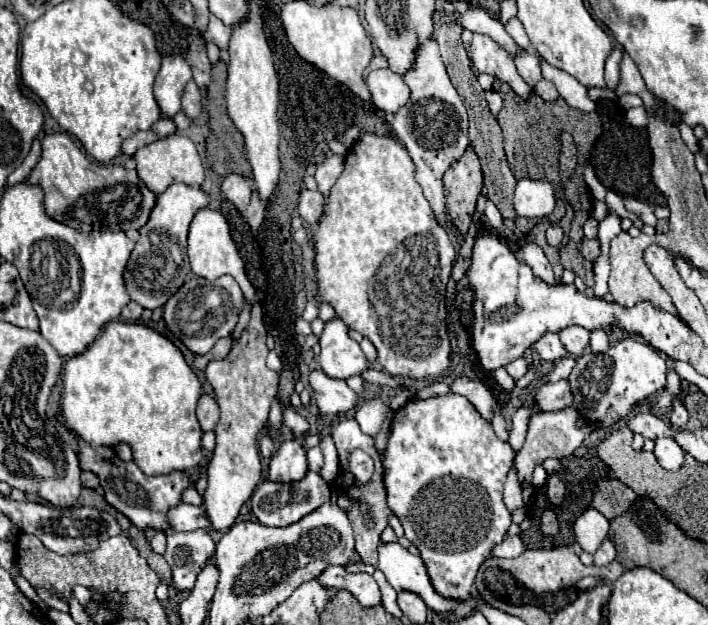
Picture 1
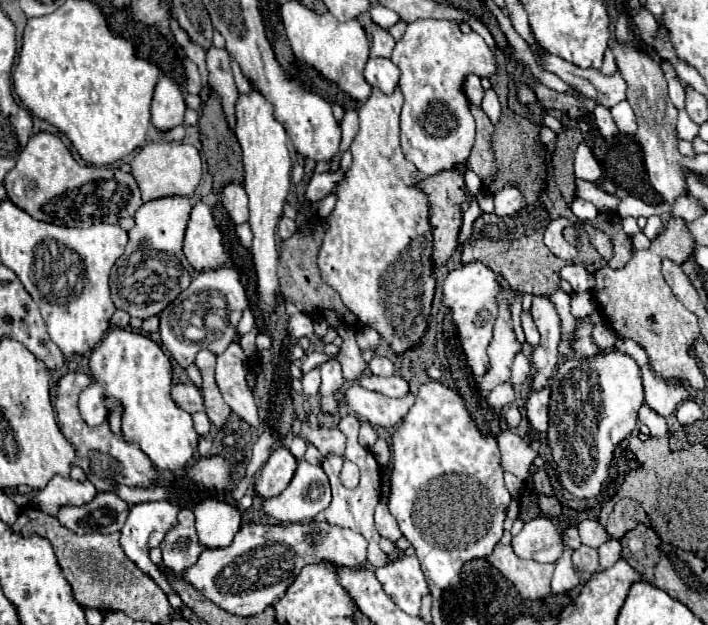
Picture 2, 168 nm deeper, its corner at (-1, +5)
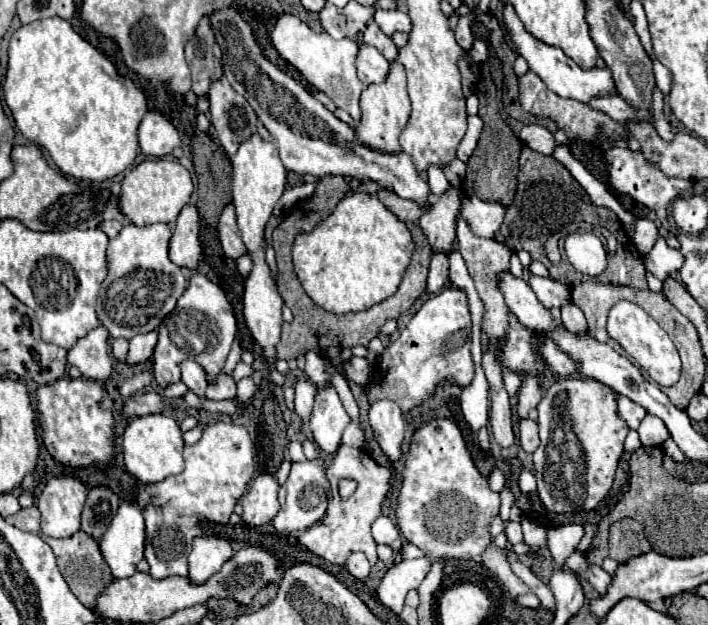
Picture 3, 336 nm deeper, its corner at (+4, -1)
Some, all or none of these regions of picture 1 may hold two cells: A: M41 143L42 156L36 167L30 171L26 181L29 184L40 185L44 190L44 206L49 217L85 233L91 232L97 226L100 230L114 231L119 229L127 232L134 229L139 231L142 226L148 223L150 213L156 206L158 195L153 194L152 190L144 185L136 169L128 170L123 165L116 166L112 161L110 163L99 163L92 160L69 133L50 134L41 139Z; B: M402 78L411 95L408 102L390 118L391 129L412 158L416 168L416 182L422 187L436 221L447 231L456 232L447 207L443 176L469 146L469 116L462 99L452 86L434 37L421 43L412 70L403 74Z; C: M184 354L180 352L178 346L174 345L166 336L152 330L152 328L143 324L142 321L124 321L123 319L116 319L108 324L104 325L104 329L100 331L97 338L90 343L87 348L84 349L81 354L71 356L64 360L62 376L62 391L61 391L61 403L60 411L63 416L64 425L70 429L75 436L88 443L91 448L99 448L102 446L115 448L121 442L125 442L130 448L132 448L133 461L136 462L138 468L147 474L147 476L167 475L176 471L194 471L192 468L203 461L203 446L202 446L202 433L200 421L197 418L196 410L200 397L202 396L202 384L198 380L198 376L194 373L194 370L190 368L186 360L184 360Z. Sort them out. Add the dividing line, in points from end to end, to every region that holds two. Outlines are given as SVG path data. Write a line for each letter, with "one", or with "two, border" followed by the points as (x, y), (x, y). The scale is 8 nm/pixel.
A: one
B: one
C: one

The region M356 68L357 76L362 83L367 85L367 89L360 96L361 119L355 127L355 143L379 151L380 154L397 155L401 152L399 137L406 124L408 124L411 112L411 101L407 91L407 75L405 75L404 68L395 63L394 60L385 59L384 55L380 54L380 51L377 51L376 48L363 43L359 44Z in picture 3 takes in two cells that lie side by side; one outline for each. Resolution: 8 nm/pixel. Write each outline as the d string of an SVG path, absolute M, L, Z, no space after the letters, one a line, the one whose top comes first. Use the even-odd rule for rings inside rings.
M360 43L356 68L360 81L370 86L386 80L390 71L390 61L385 59L376 48Z
M390 61L390 71L383 83L372 84L360 96L361 119L355 127L355 143L369 147L380 154L397 155L401 152L399 137L409 121L411 101L407 91L407 75L404 68Z

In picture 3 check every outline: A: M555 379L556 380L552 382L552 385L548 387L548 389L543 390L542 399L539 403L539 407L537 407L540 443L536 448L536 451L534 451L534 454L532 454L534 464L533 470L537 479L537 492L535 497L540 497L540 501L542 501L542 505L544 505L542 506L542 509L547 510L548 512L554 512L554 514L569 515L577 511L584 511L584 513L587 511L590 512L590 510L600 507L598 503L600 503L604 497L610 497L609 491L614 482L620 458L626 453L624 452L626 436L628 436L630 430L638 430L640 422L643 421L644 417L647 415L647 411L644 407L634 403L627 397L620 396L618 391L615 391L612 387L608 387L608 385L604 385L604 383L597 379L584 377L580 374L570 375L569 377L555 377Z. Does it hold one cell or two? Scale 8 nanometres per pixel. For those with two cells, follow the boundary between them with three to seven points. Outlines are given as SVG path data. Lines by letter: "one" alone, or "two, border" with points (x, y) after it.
A: two, border (621, 396), (617, 403), (617, 414), (630, 429)

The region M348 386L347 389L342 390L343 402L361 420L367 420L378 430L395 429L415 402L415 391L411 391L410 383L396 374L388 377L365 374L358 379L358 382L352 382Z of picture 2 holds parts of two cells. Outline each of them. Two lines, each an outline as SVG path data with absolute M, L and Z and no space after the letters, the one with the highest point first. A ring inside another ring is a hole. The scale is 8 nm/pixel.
M365 374L358 379L358 384L369 391L376 391L391 398L398 398L411 392L411 386L403 377L393 374L393 376L377 376Z
M358 382L342 390L342 400L361 420L367 420L376 429L393 430L402 422L415 402L415 391L403 397L391 398L360 387Z

